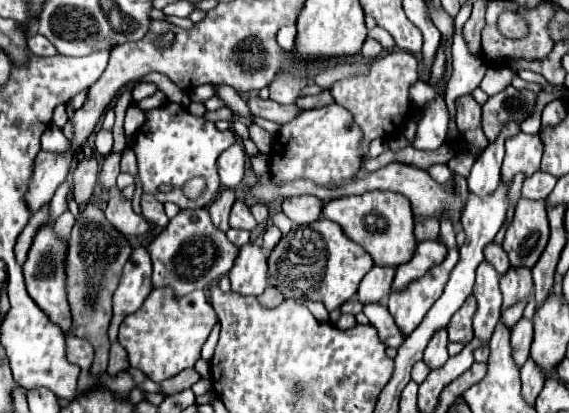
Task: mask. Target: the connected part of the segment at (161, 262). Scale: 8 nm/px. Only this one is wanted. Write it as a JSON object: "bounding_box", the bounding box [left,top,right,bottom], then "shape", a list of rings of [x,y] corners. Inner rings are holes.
{"bounding_box":[148,208,238,298],"shape":[[[206,208],[180,210],[164,232],[154,238],[148,252],[154,266],[152,288],[172,288],[176,298],[182,298],[198,288],[206,288],[208,284],[220,280],[220,276],[226,276],[238,256],[238,248],[232,246],[226,234],[212,224]]]}

